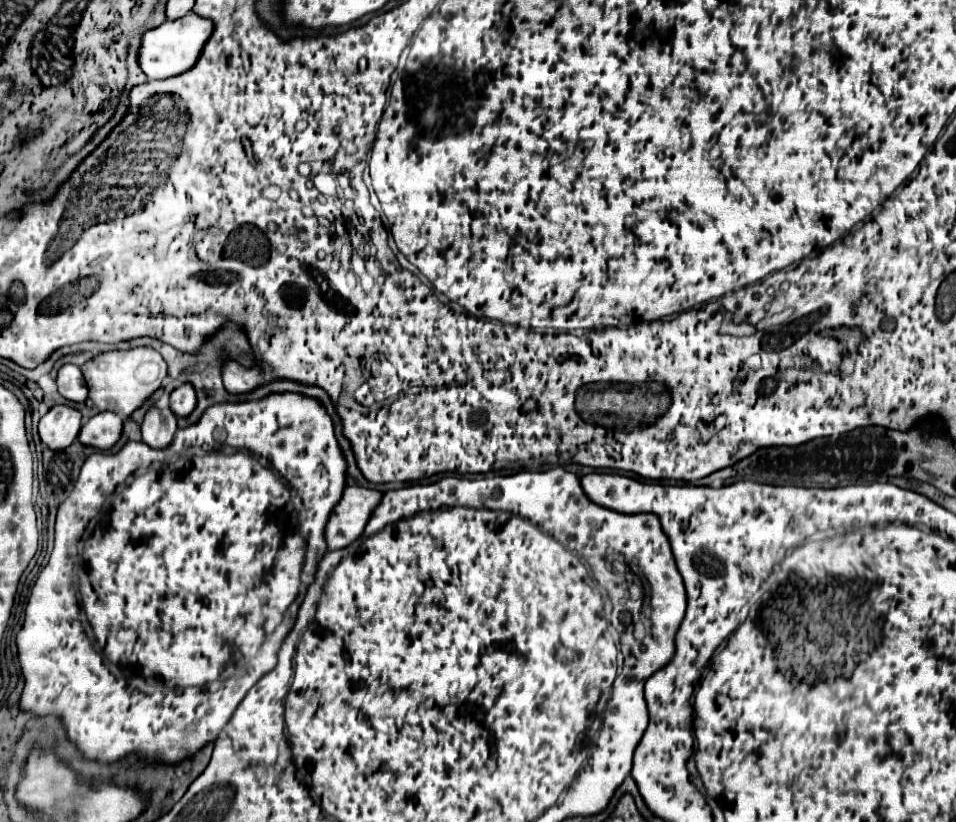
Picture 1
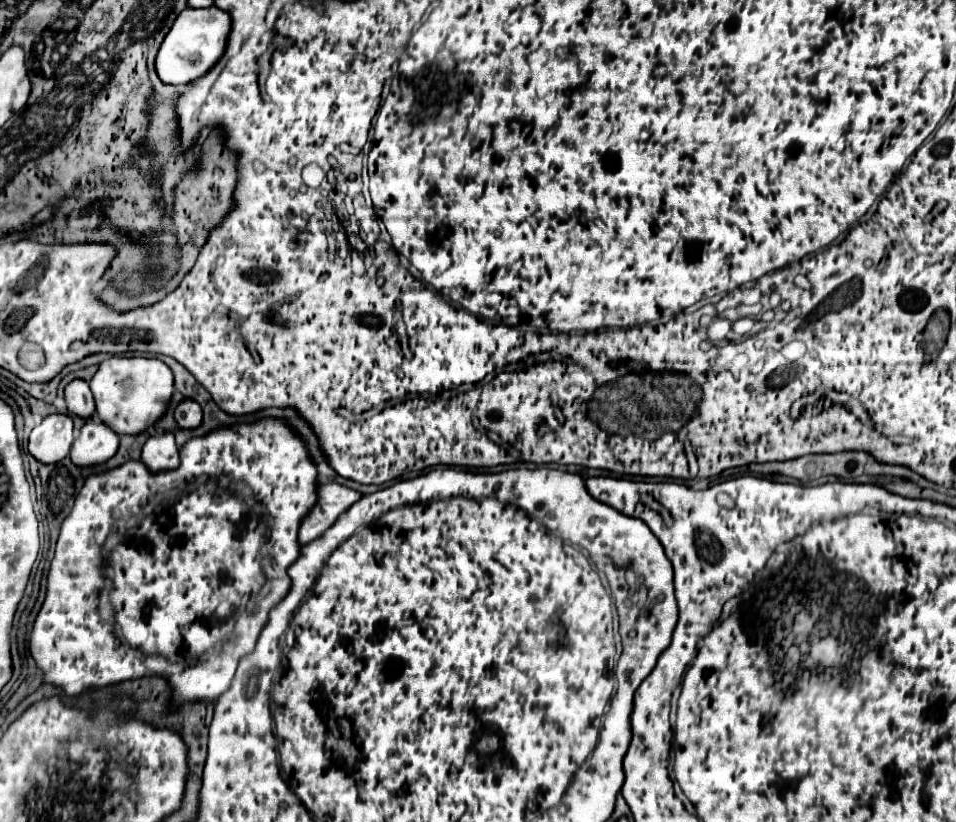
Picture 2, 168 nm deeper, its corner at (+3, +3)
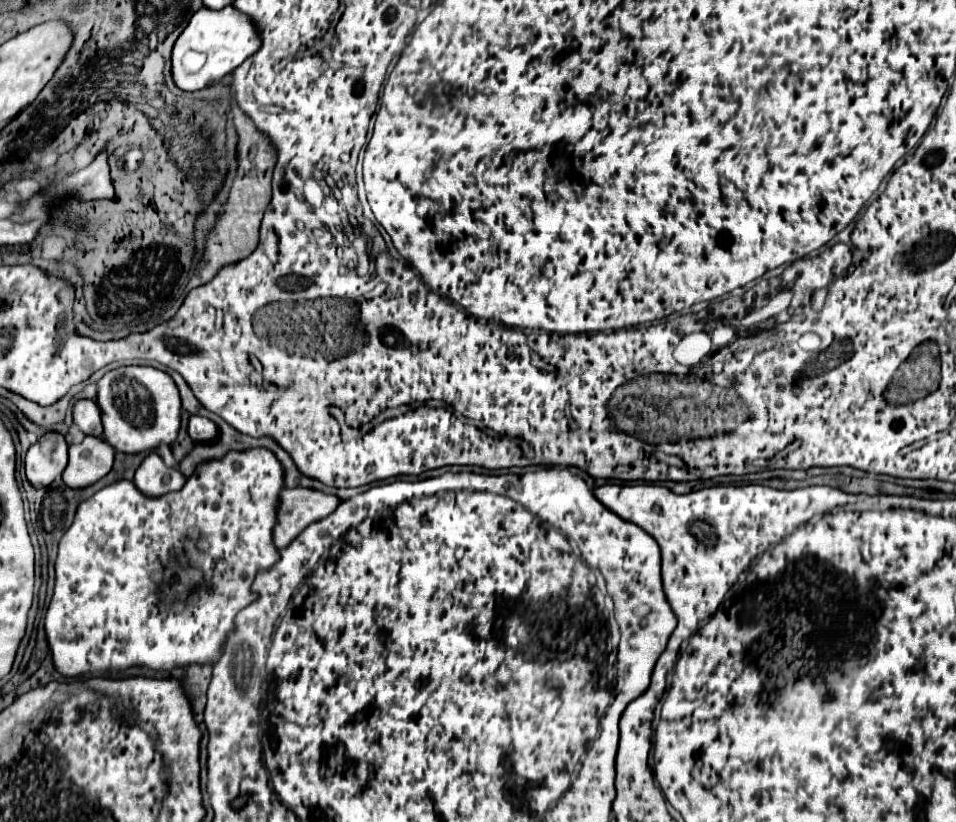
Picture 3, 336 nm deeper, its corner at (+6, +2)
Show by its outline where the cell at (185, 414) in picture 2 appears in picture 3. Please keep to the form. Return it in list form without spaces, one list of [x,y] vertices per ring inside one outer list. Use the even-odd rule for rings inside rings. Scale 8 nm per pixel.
[[[190,417],[188,419],[188,435],[196,443],[204,443],[216,435],[216,425],[206,417]]]

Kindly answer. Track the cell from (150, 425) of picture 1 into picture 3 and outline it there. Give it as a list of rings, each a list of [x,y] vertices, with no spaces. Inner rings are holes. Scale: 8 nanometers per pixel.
[[[154,451],[150,455],[146,455],[146,459],[136,469],[136,477],[134,477],[136,487],[144,495],[150,495],[150,497],[178,491],[178,489],[182,489],[184,481],[186,481],[186,477],[176,467],[168,467],[160,459],[160,455]]]

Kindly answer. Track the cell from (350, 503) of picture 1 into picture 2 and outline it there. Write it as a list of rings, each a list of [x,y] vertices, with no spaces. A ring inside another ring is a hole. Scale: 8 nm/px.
[[[321,484],[317,488],[317,504],[311,508],[311,512],[303,518],[299,528],[299,544],[309,544],[317,536],[321,536],[329,526],[335,524],[337,516],[345,512],[351,504],[355,504],[361,498],[359,492],[345,488],[341,484]]]

